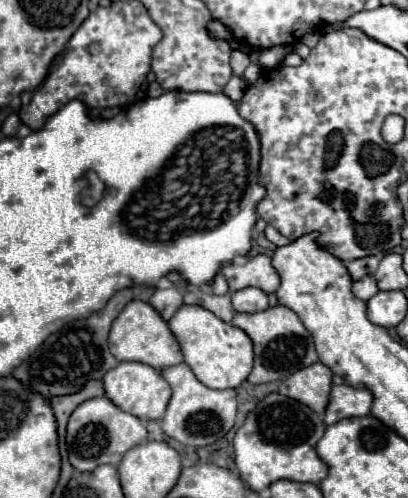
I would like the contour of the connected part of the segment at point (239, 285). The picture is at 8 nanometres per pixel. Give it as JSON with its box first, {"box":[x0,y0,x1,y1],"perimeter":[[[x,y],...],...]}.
{"box":[223,255,279,295],"perimeter":[[[257,255],[243,265],[231,263],[231,265],[223,267],[223,275],[229,283],[231,293],[241,291],[245,287],[259,287],[263,293],[271,295],[279,287],[279,275],[277,275],[275,267],[271,265],[269,255]]]}

